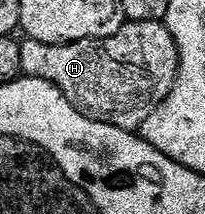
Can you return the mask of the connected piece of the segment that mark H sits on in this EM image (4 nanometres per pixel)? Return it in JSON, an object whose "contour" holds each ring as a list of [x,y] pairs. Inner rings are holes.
{"contour":[[[125,22],[122,30],[110,38],[101,40],[79,40],[73,44],[47,44],[37,40],[25,39],[20,45],[22,50],[22,73],[34,78],[42,78],[58,90],[79,110],[83,116],[89,116],[110,126],[118,126],[127,132],[136,132],[154,114],[163,100],[174,90],[176,75],[180,69],[178,46],[170,34],[167,23]]]}

